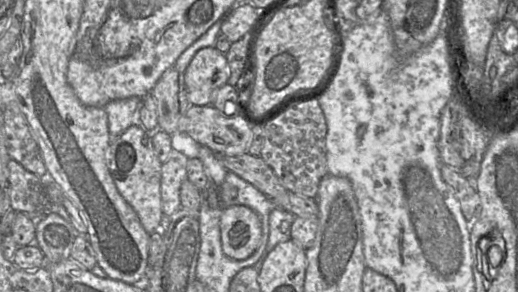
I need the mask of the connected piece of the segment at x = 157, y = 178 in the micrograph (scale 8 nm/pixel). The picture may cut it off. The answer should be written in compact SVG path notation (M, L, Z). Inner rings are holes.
M131 125L107 148L107 163L116 188L138 214L145 231L159 233L162 217L161 171L162 163L156 155L151 139L142 126Z

